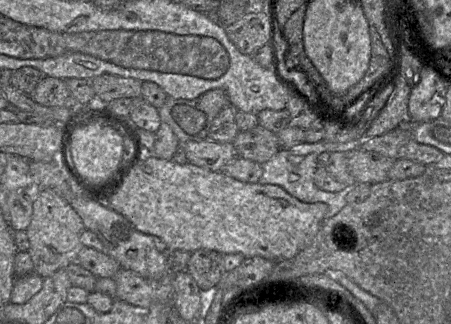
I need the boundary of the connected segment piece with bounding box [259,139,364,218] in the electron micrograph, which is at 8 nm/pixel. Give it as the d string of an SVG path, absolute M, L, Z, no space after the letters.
M352 139L346 142L322 140L316 143L304 142L290 149L280 149L270 160L263 163L263 174L259 179L261 184L275 184L282 187L290 195L306 203L319 203L328 207L325 218L337 214L346 204L346 196L350 191L346 187L340 192L328 192L318 188L314 182L314 175L318 168L318 156L323 152L346 152L360 147L364 139Z

